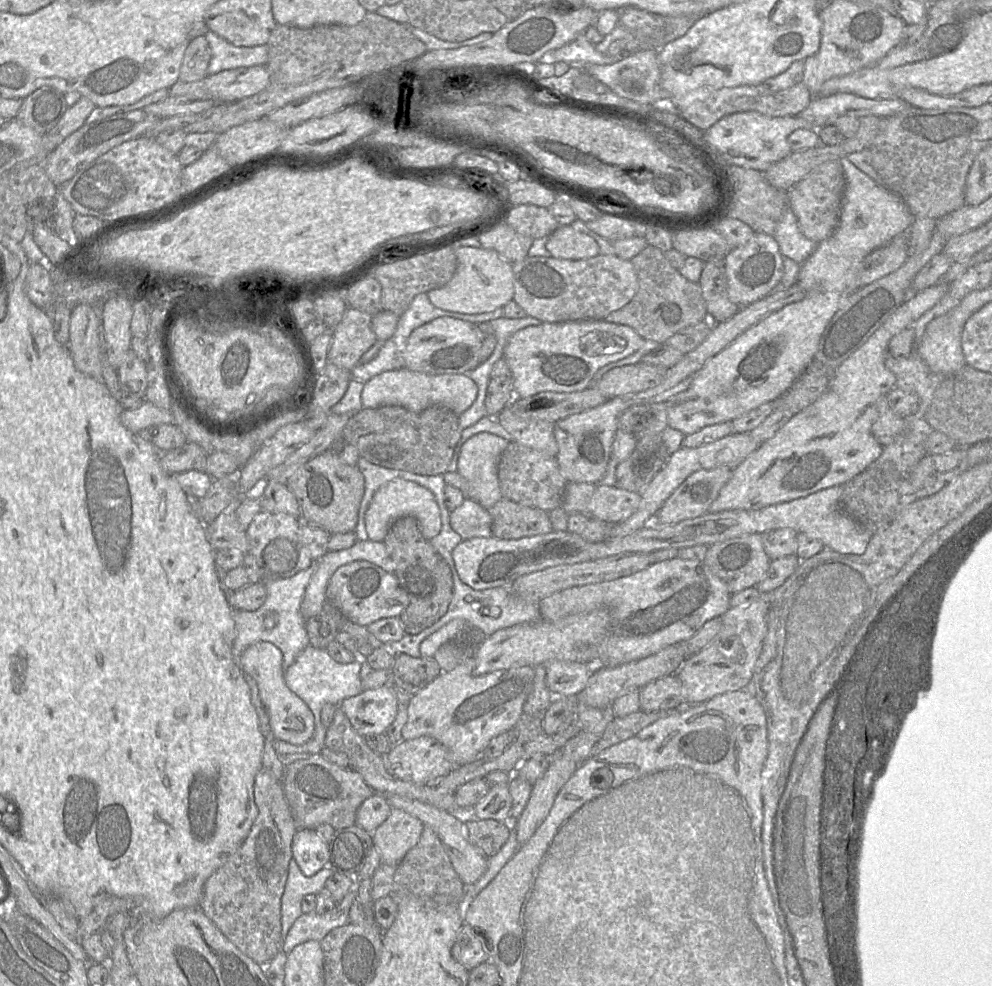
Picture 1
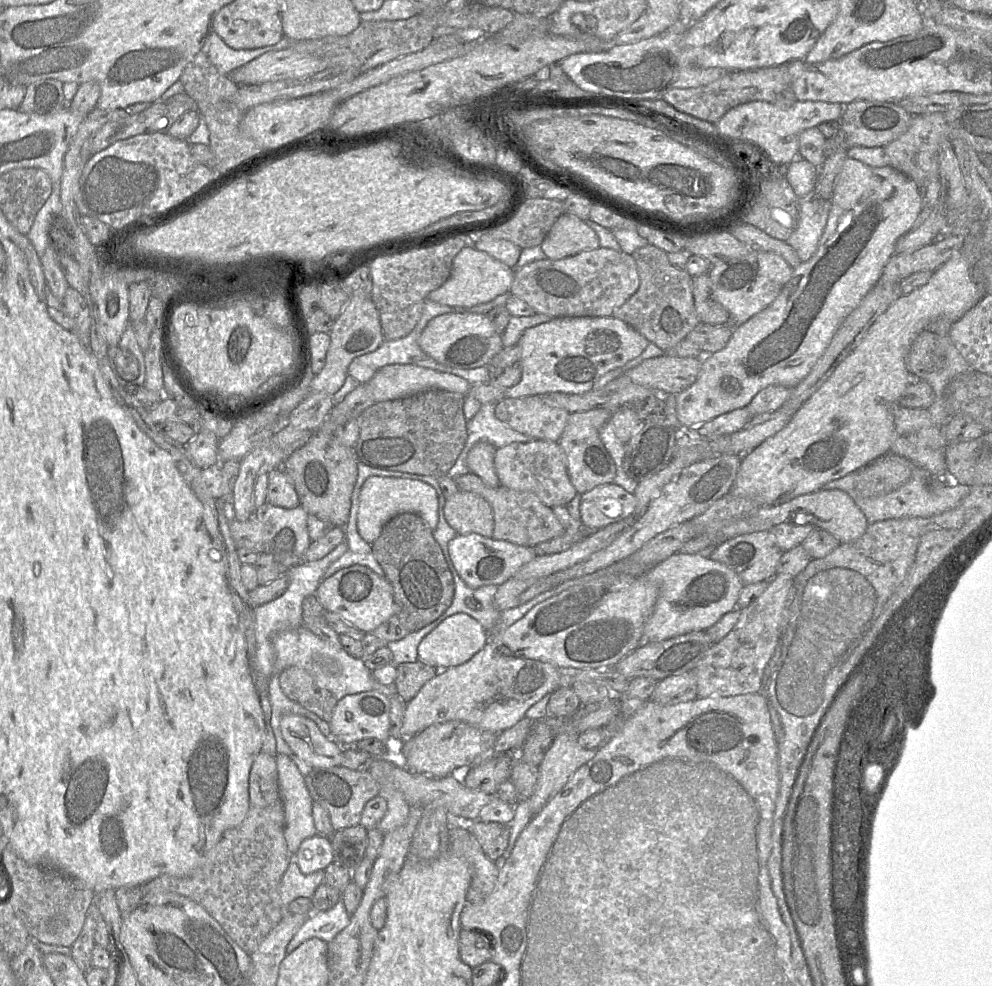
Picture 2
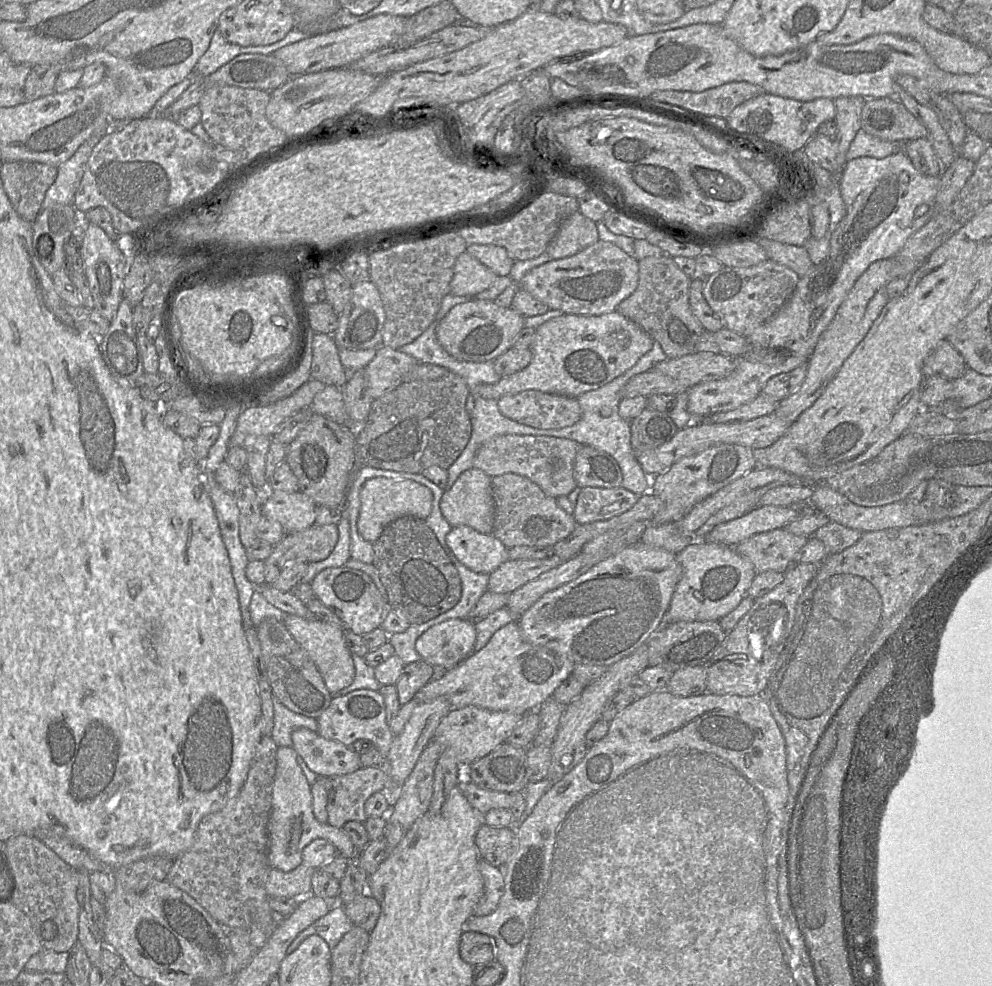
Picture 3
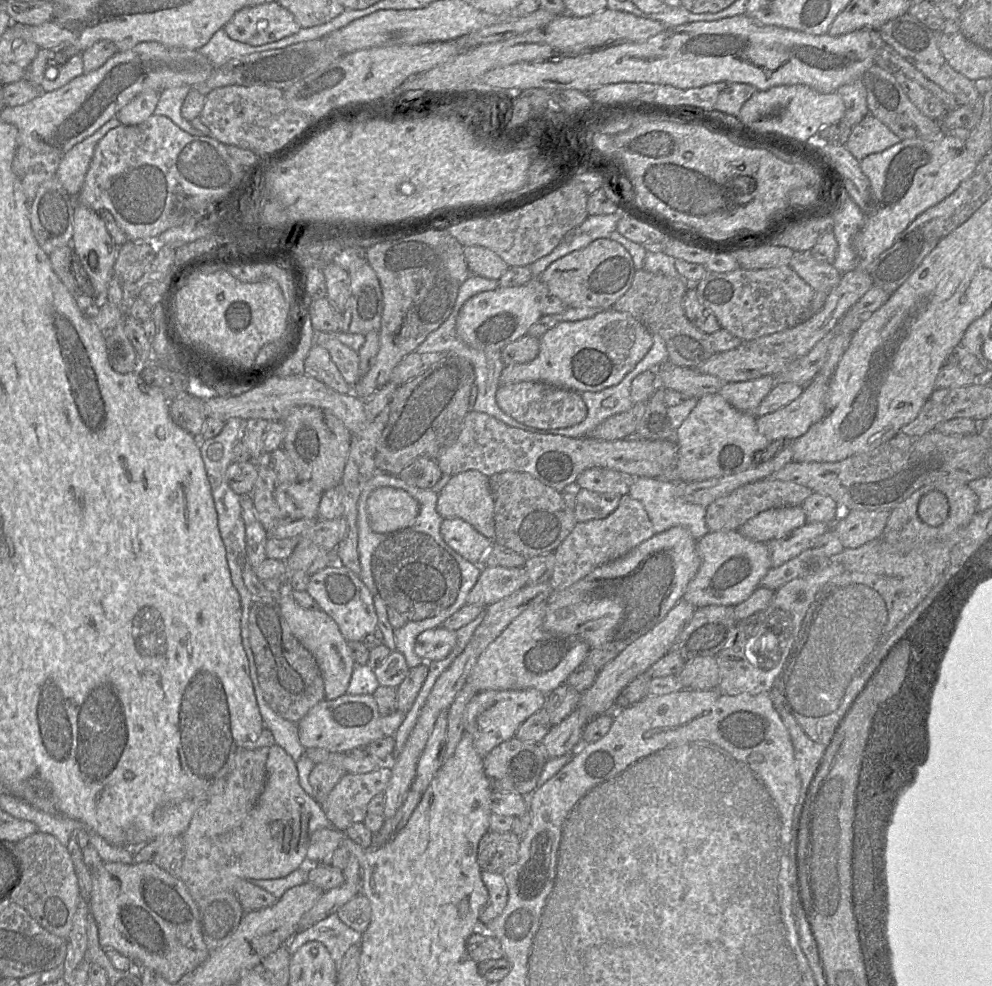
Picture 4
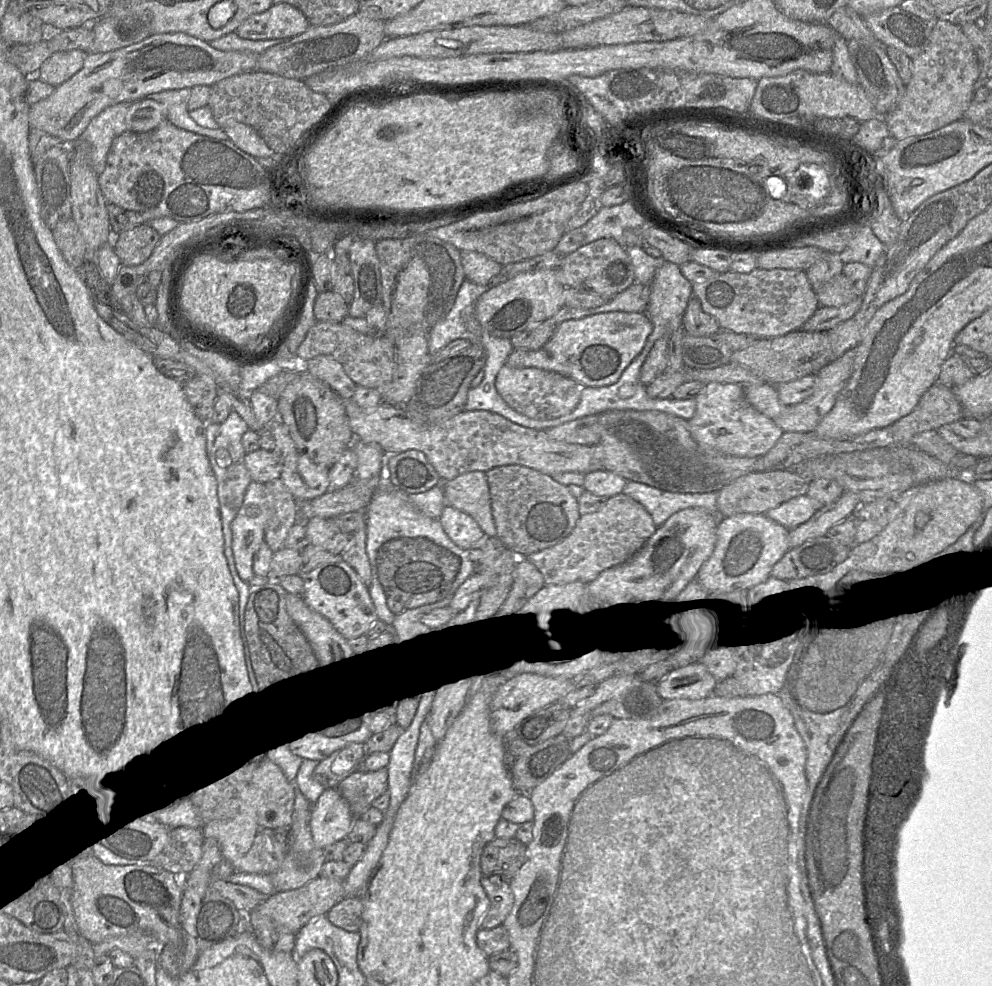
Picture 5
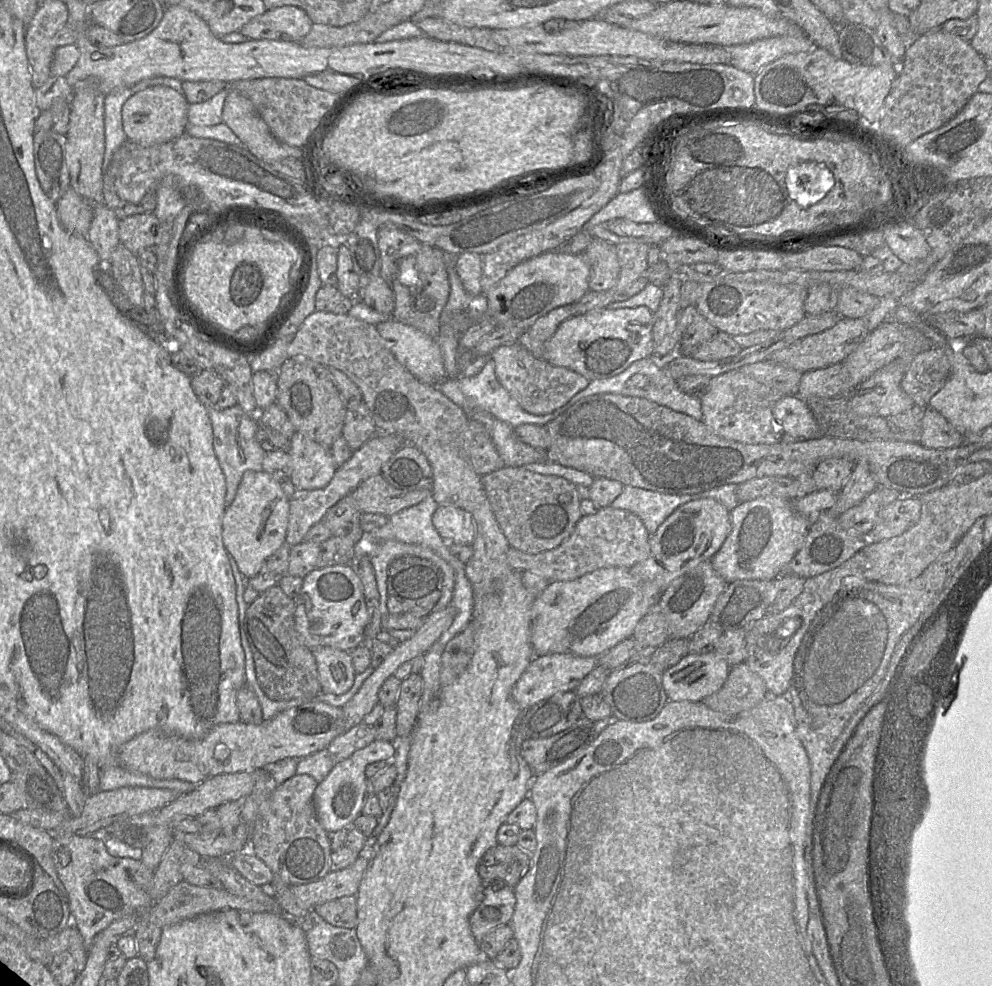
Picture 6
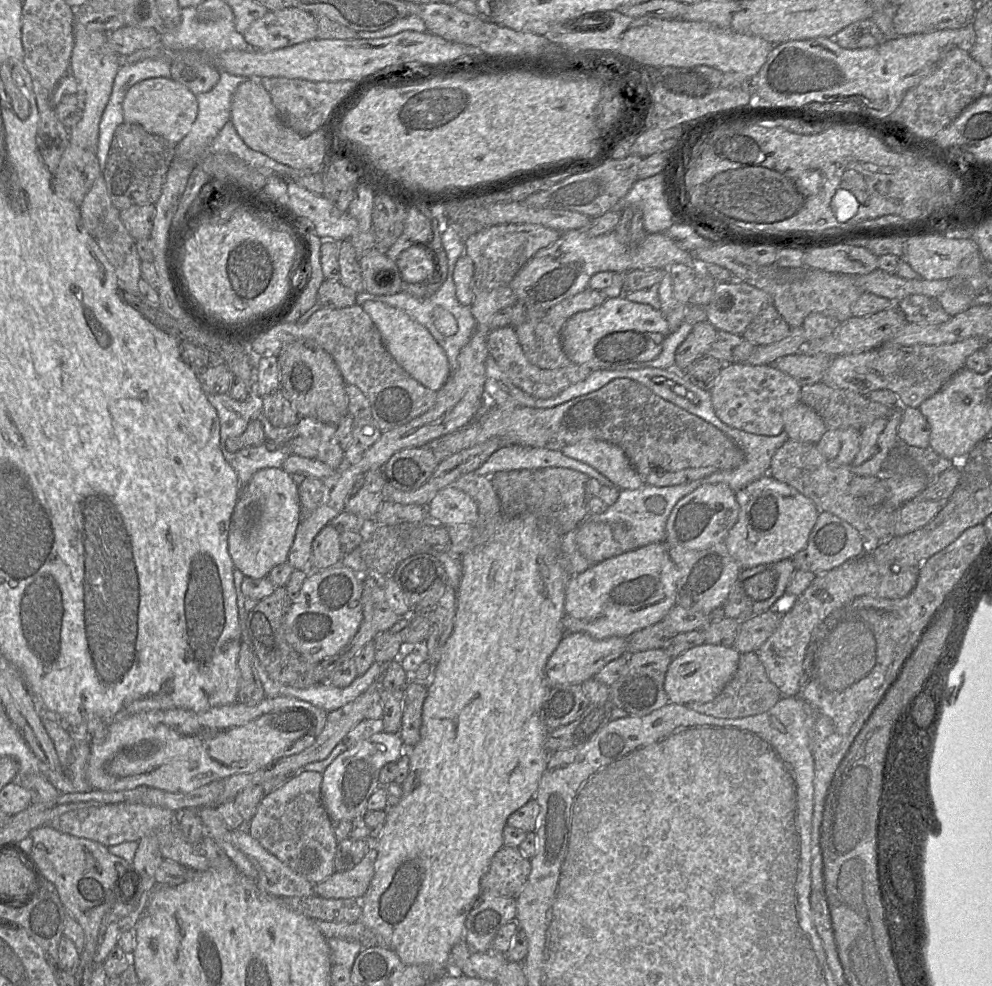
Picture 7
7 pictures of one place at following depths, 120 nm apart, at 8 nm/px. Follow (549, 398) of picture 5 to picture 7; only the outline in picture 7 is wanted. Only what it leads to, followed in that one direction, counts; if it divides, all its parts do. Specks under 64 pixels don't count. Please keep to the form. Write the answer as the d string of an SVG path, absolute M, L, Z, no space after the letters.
M511 326L491 330L487 336L487 347L500 369L512 383L527 394L541 399L556 396L567 387L585 380L594 371L587 365L569 364L556 369L542 369L528 361L519 343L515 329Z

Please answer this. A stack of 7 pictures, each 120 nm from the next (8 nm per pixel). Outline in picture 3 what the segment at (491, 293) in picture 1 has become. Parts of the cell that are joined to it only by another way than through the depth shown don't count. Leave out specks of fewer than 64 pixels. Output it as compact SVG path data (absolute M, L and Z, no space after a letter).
M465 251L455 261L449 293L475 295L489 288L497 277L490 268Z

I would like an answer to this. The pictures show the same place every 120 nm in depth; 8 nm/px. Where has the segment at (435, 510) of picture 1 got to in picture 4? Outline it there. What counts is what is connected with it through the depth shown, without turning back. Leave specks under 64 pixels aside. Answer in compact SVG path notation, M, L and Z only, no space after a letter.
M380 487L369 496L367 510L371 529L391 534L412 526L420 513L420 505L403 489Z

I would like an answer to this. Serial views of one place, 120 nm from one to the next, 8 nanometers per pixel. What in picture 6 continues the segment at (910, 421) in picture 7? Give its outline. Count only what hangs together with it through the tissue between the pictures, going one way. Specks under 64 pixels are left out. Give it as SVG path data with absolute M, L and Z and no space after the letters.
M924 408L919 444L928 449L944 450L964 444L963 436L936 411Z

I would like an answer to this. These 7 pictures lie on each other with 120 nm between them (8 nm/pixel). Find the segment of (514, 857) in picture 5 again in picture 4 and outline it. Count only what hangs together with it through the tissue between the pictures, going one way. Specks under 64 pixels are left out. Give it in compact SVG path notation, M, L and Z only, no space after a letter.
M489 830L479 841L477 851L477 863L481 870L503 874L518 860L520 837L512 831L499 833Z

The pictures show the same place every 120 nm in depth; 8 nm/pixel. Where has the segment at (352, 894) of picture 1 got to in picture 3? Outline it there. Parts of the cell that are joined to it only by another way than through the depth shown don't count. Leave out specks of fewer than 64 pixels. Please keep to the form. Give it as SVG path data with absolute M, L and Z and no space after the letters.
M334 905L325 916L319 918L298 934L287 948L286 954L292 953L304 939L311 935L322 937L327 942L330 950L332 950L353 926L343 907Z

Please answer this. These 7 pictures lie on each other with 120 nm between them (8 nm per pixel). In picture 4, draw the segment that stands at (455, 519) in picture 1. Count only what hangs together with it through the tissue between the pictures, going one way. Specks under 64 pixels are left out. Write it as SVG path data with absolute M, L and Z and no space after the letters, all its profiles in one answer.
M468 470L452 476L451 480L439 493L437 511L444 519L461 518L470 523L486 538L494 541L495 502L490 488L489 477L478 470Z

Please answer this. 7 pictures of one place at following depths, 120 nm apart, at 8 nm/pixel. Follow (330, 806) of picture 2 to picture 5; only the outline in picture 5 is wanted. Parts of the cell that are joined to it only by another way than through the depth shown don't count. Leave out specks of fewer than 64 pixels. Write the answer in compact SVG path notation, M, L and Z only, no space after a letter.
M388 769L357 770L343 779L336 788L348 802L354 818L359 818L376 798L388 790Z

